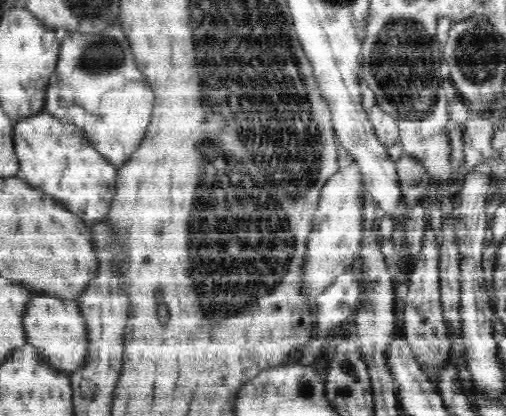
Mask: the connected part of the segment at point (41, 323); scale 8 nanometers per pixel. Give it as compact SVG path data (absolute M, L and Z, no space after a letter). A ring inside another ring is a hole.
M34 295L28 304L23 321L27 330L27 344L35 346L51 367L65 373L74 373L87 364L89 332L87 321L77 301Z

